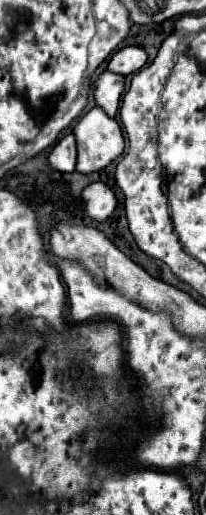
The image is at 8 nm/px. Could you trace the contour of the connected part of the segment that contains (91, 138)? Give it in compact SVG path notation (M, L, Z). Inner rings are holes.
M93 107L85 117L81 117L73 129L73 135L77 137L79 173L105 169L125 149L119 123L111 119L101 107Z

